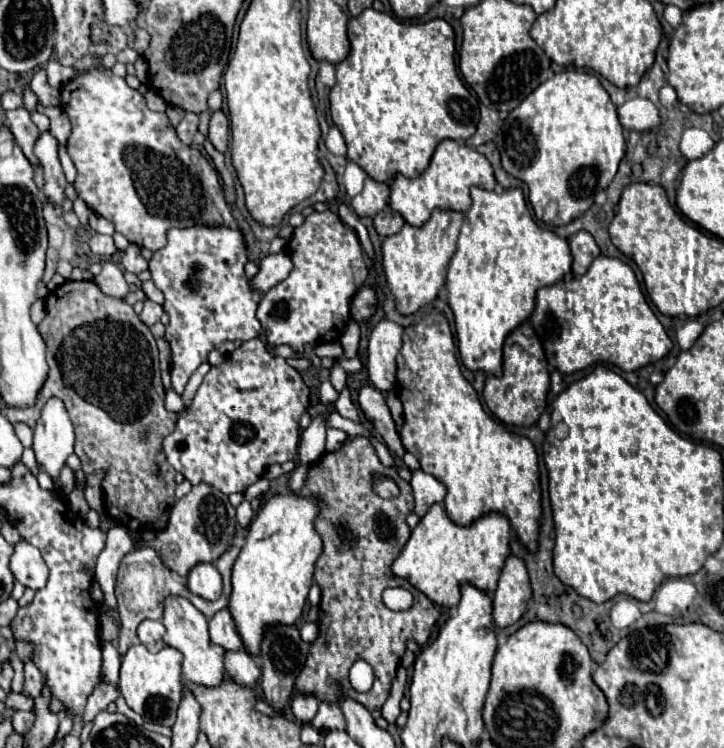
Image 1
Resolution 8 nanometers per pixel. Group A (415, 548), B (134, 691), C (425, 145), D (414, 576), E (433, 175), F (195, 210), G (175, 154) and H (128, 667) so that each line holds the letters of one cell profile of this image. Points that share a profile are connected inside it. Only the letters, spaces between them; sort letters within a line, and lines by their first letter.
A D
B H
C
E
F G

